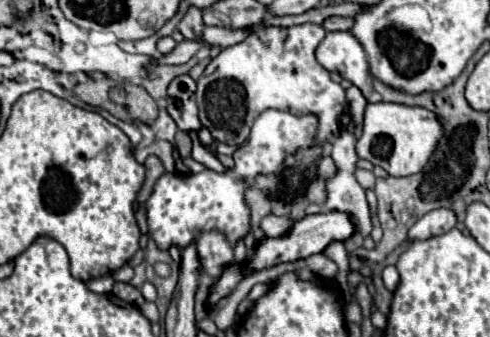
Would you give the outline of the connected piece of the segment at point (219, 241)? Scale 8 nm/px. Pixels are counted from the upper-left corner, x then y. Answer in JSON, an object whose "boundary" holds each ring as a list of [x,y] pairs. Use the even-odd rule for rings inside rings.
{"boundary":[[[209,231],[201,235],[201,239],[197,241],[197,255],[201,261],[203,273],[209,275],[211,279],[219,279],[227,263],[235,263],[233,249],[227,243],[225,235],[219,231]]]}

